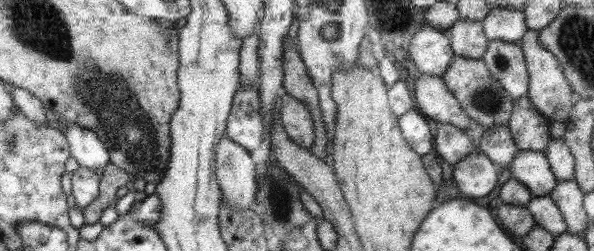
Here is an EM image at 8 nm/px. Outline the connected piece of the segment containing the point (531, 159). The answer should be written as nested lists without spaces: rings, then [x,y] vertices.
[[[521,150],[509,167],[512,177],[522,182],[532,197],[550,196],[557,187],[559,179],[545,152]]]

